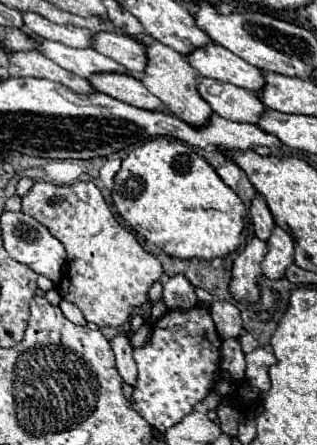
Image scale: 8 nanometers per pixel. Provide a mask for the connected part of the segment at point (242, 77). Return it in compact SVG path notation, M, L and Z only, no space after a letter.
M217 43L201 45L199 49L195 49L195 53L189 53L185 59L203 77L225 81L249 91L259 91L263 87L261 69L249 65L247 61L243 61L241 57Z

